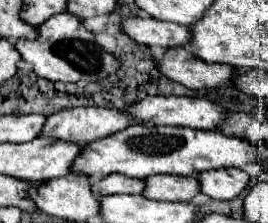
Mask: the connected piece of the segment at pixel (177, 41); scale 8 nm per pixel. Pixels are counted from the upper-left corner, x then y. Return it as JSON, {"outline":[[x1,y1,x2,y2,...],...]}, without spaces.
{"outline":[[143,16,125,18,121,22,121,30,123,30,123,34,127,34,129,38,133,38,139,44,161,46,161,48,185,46,191,38,189,28,185,28,185,26,155,20,155,18,143,18]]}

